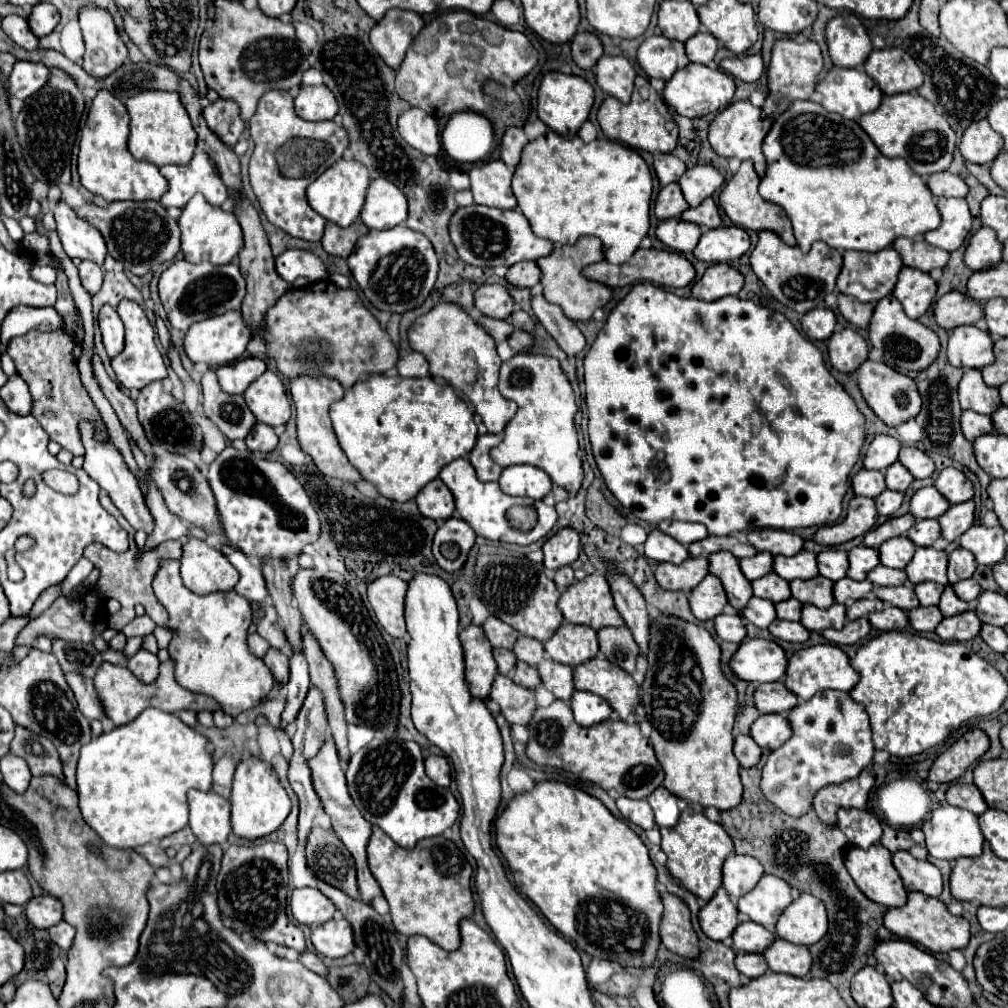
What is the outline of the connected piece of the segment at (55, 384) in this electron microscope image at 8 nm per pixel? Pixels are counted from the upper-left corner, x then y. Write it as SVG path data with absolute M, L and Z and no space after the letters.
M56 330L56 332L28 332L24 336L12 338L8 344L8 354L16 362L18 374L26 380L30 394L32 394L32 416L40 420L40 426L48 432L50 440L58 442L64 450L72 452L74 456L84 456L84 446L80 440L78 424L80 420L94 422L100 428L100 434L104 434L104 440L108 440L108 430L104 426L104 420L94 406L90 394L86 392L80 372L74 360L74 332L70 330Z

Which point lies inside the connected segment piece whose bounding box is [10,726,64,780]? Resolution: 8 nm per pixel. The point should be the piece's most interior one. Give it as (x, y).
(42, 758)

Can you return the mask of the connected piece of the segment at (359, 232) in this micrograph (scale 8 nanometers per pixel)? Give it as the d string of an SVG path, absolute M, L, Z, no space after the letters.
M356 220L348 228L340 228L338 224L326 222L326 230L322 236L322 248L332 256L348 258L356 240L364 234L368 234L368 228L360 220Z

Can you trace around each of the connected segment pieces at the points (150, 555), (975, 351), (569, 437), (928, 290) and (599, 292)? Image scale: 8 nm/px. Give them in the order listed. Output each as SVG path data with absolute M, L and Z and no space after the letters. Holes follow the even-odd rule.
M100 490L99 501L104 510L108 514L112 514L118 521L122 528L124 528L129 535L129 547L126 552L118 554L118 552L112 552L110 548L106 548L104 544L90 544L84 548L84 558L90 560L94 564L94 568L100 570L100 578L96 582L96 588L100 592L102 598L114 598L122 604L122 608L110 616L110 628L114 630L122 630L132 618L134 618L134 606L136 604L142 604L146 608L146 614L158 624L158 626L164 626L164 622L168 620L168 614L166 610L160 606L160 602L156 600L154 592L152 592L152 578L158 570L158 562L162 562L164 559L180 559L182 554L182 542L179 540L166 541L160 544L156 549L150 550L150 552L140 552L136 548L134 536L136 531L128 524L128 521L118 512L118 508L112 504L110 496L104 490Z
M958 326L950 332L946 354L948 362L956 368L982 370L994 362L992 348L994 340L984 330L976 326Z
M520 352L502 362L500 394L518 404L516 416L504 430L504 440L492 450L492 460L502 468L514 464L530 464L542 468L552 482L566 490L578 490L584 478L582 460L578 456L578 434L574 428L576 402L574 392L560 364L552 356Z
M902 266L892 296L904 306L906 316L920 318L936 296L936 282L926 272Z
M582 236L576 244L572 246L556 246L548 256L536 260L540 272L542 272L542 280L540 284L544 286L544 298L556 306L562 308L564 314L568 314L570 320L590 320L594 310L604 306L610 298L610 288L594 282L594 280L586 280L580 272L584 266L598 262L598 258L602 260L602 244L596 236ZM596 258L596 260L592 260Z

